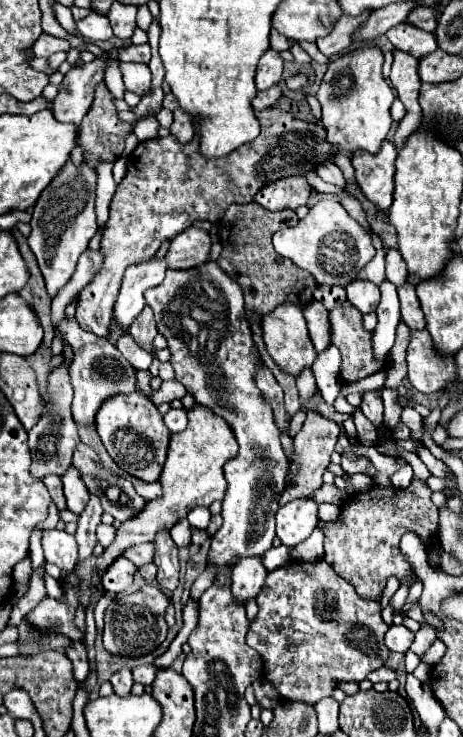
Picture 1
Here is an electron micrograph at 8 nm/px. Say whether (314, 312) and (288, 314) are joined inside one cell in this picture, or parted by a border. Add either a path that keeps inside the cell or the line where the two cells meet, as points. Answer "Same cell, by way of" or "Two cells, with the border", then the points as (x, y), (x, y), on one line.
Two cells, with the border (303, 308), (303, 313), (306, 319), (308, 332), (311, 341), (315, 346), (315, 351), (317, 351), (318, 354)

